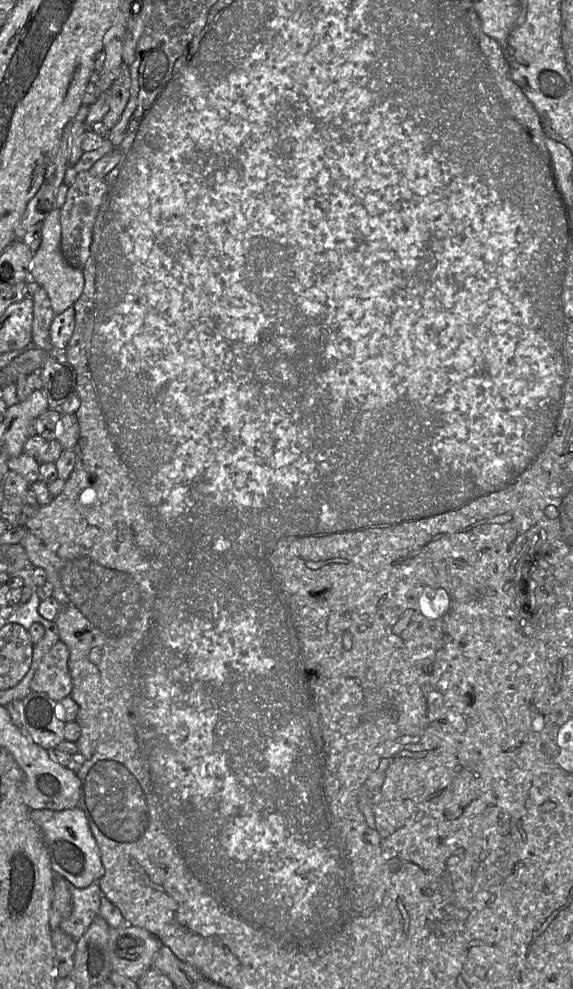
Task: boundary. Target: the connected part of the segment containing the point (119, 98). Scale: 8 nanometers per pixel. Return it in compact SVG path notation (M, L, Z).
M122 63L120 71L109 89L109 109L101 122L111 130L119 121L130 97L130 67Z

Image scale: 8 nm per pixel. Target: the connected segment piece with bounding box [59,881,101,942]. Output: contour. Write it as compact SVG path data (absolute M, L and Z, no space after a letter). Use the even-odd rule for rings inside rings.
M67 881L67 886L72 896L72 910L59 928L76 942L99 916L101 890L97 883L76 888Z

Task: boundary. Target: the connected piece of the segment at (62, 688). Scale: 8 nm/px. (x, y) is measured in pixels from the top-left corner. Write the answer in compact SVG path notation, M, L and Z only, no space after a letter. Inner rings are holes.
M59 640L43 657L34 673L30 682L31 691L45 693L56 702L70 696L72 678L68 670L68 659L68 647Z

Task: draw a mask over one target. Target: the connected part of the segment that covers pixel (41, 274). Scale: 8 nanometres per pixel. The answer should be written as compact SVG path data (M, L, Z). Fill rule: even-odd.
M56 208L42 222L41 243L39 248L33 253L30 264L30 279L33 279L46 290L56 315L74 306L74 303L81 296L84 286L82 269L74 268L66 261L61 252L60 241L60 208Z

